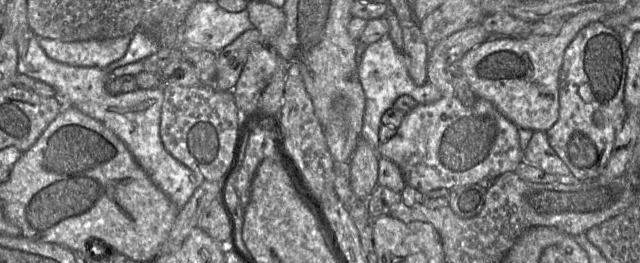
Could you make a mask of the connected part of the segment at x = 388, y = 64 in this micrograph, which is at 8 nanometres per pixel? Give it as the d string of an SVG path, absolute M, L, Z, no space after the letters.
M389 34L364 48L358 64L358 77L366 97L361 139L365 140L377 152L381 144L379 141L381 118L388 109L393 107L398 97L408 95L418 104L434 103L443 97L439 89L430 82L426 82L422 86L413 82L408 72L405 55L403 51L395 47Z

